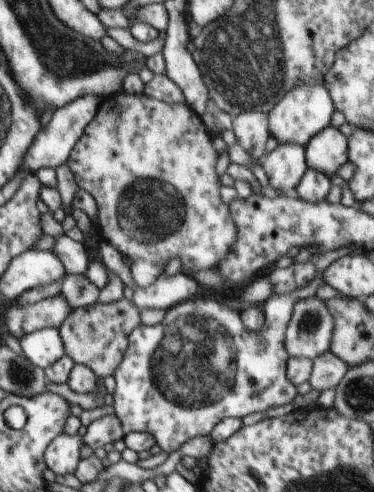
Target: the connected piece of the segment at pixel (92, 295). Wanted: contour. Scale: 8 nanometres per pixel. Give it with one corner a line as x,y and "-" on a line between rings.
66,274
62,278
61,295
68,301
72,310
96,304
100,291
84,274

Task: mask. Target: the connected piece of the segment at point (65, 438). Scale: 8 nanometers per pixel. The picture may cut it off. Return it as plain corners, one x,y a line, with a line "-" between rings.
64,432
58,435
45,450
45,463
47,468
56,474
75,474
80,458
80,450
85,445
83,438
76,434
66,435

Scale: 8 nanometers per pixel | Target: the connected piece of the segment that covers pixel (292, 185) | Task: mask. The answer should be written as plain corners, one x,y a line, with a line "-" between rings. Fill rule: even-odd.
277,142
278,146
260,160
270,181
270,187
285,194
295,193
298,182
308,170
305,147
300,144

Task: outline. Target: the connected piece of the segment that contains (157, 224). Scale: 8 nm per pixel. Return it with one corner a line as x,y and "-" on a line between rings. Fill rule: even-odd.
125,91
114,92
110,96
101,98
94,120
86,126
84,134
80,136
80,140
72,148
67,165
70,167
78,187
86,190
98,206
98,224
95,227
98,234
100,234
100,240
104,242
105,247
117,249
128,261
133,282
140,288
146,288
154,284
154,281
164,273
166,264
174,258
178,257
181,260
184,270
196,274
200,270
214,271
215,268
218,268
218,262
222,258
226,258
230,248
234,248
238,230
236,230
236,224
232,220
229,206
224,204
220,197
221,180
216,171
218,156
210,132
206,129
200,116
194,113
186,103
166,103
145,96
143,93
127,94

